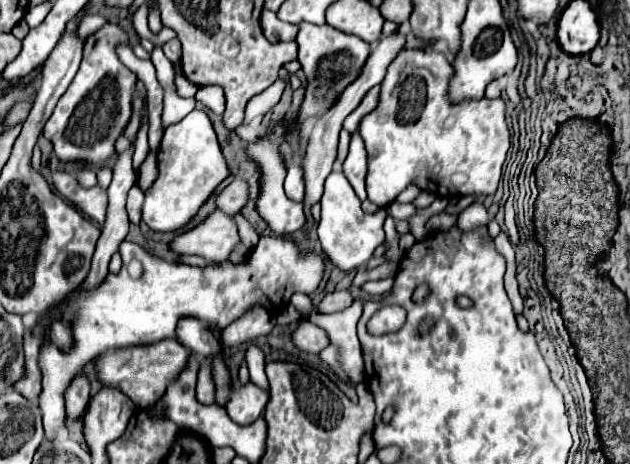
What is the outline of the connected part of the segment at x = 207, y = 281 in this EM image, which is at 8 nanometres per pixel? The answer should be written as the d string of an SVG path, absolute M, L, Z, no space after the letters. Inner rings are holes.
M260 236L260 242L256 248L248 254L248 262L234 264L230 260L224 262L208 262L204 268L196 266L186 266L186 264L170 264L166 260L154 258L146 250L142 250L138 244L132 242L122 242L120 244L120 256L122 256L122 270L118 274L108 274L108 278L92 290L92 294L76 294L72 292L66 302L66 316L72 322L74 328L74 342L76 346L72 348L70 354L60 354L54 346L44 346L42 356L40 356L40 366L42 366L42 396L40 396L40 410L44 416L44 430L46 436L52 440L60 428L64 428L64 390L72 376L96 358L98 354L104 354L106 350L116 350L116 348L130 348L130 346L146 346L154 344L166 338L176 338L176 326L182 318L198 318L206 324L214 324L218 328L226 328L238 318L242 318L246 312L254 310L254 306L262 306L264 310L277 313L279 310L290 304L292 294L302 292L302 294L312 294L318 290L322 276L324 276L324 266L326 258L314 250L300 252L300 246L284 236Z

